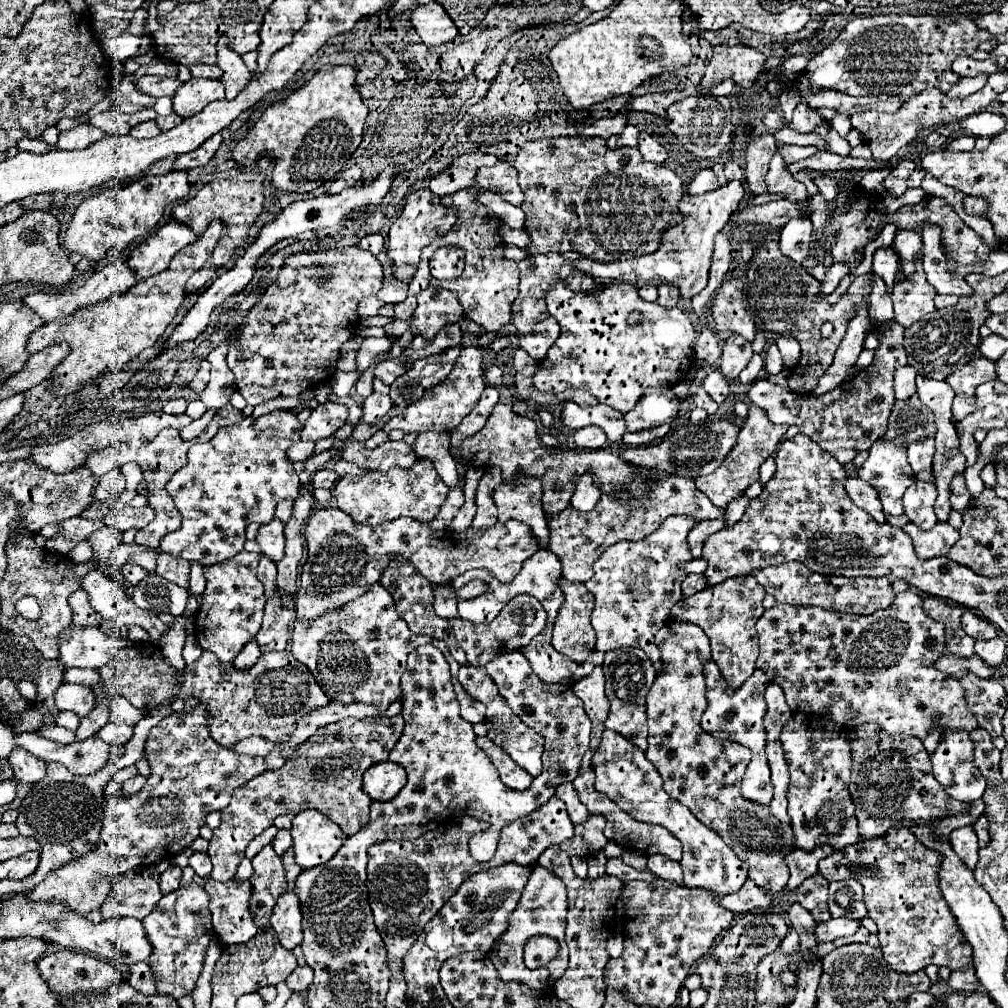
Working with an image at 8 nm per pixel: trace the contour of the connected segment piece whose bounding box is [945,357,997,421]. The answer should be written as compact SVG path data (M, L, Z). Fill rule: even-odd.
M979 357L945 379L955 391L953 421L961 421L975 409L975 387L995 377L997 377L995 363L985 357Z

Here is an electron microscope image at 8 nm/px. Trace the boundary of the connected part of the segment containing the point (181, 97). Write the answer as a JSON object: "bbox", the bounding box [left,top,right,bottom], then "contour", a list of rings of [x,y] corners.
{"bbox":[173,77,225,119],"contour":[[[193,77],[177,89],[173,97],[173,111],[185,119],[199,113],[205,105],[217,99],[225,99],[225,89],[221,81]]]}

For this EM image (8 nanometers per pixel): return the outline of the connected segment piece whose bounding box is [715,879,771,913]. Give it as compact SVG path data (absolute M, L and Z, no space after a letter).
M747 879L745 885L737 893L717 895L715 901L721 907L733 911L733 913L747 913L747 911L753 911L753 909L761 909L761 911L769 911L771 909L771 899L751 879Z

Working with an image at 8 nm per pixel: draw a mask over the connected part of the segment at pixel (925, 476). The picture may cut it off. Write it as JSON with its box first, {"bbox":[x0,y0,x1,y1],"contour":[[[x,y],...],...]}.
{"bbox":[909,437,935,481],"contour":[[[929,437],[925,441],[915,441],[913,445],[909,445],[909,463],[911,463],[917,479],[933,481],[933,473],[931,473],[933,453],[935,453],[933,437]]]}

